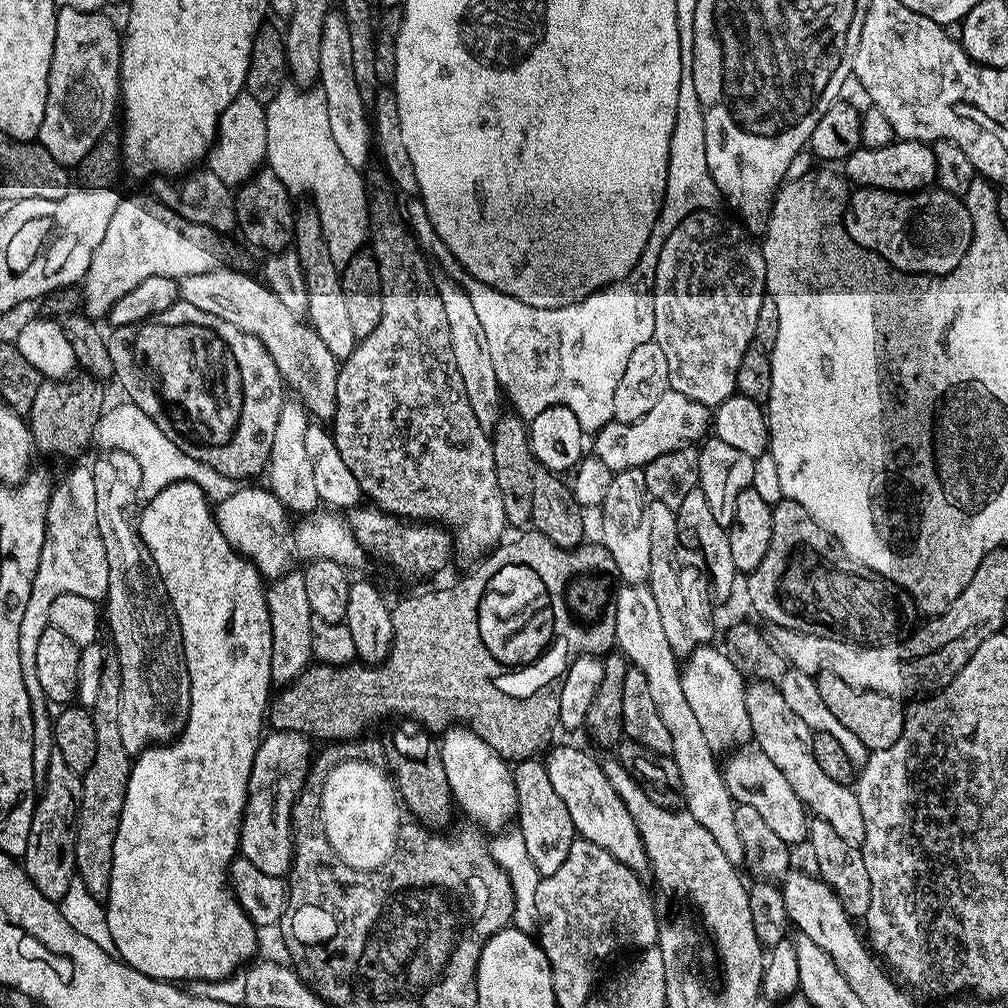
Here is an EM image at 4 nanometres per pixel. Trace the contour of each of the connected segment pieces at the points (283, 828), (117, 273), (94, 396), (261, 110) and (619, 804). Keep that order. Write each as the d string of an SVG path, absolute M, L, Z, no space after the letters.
M275 730L269 731L261 739L258 750L254 756L254 766L250 770L250 782L248 783L248 801L244 807L244 820L240 824L240 846L238 849L239 855L248 859L258 868L259 871L274 876L287 877L289 875L289 868L292 867L293 857L293 841L292 841L292 808L296 805L296 799L299 798L300 792L304 788L305 781L309 779L308 768L310 772L310 765L314 760L314 751L312 752L313 741L309 737L303 736L300 732L278 732Z
M151 195L128 196L117 199L116 209L106 226L106 234L102 234L102 242L98 242L98 250L94 250L90 266L82 281L83 311L92 318L107 317L111 308L130 290L141 285L146 278L162 275L174 281L181 281L190 274L204 274L206 270L223 268L231 265L232 244L221 233L210 226L202 226L198 222L190 222L182 218L173 208L167 208L161 200Z
M73 374L63 380L41 379L34 406L26 417L35 451L48 456L78 455L97 435L100 417L106 408L104 388L101 381L87 374Z
M243 91L223 111L217 128L217 139L208 155L208 168L224 185L238 188L251 180L267 159L265 105Z
M555 748L547 753L549 756L546 767L558 798L562 798L562 802L566 802L566 810L570 810L573 829L583 839L614 854L618 862L633 868L638 874L643 873L648 868L648 856L644 853L638 826L634 818L630 818L630 810L626 810L622 798L610 784L610 778L606 778L603 763L580 748Z

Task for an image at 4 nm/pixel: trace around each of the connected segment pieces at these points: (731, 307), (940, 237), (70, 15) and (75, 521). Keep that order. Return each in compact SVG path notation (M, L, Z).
M705 210L702 212L695 212L694 214L690 214L686 219L683 220L681 224L674 230L674 234L670 234L670 238L666 238L666 242L662 246L662 254L658 254L658 266L656 267L656 281L654 282L654 286L652 287L652 301L654 302L654 334L652 335L652 339L658 342L658 346L662 346L662 354L666 354L666 363L668 365L668 387L671 391L676 393L680 393L686 396L686 398L691 398L696 402L702 402L703 405L708 406L709 408L715 408L720 405L722 401L726 398L732 396L736 392L736 382L737 382L737 372L738 372L738 362L742 362L742 354L746 354L746 350L750 347L753 347L753 334L754 327L756 326L756 321L758 319L758 311L760 311L760 306L766 297L767 284L766 280L766 264L765 264L765 256L763 253L763 249L756 243L756 245L752 242L751 238L747 236L746 233L743 232L745 229L741 227L739 223L731 224L728 220L723 220L720 216L715 216L717 213L712 210Z
M880 188L853 191L848 205L852 234L878 248L902 268L914 268L925 276L945 276L962 262L972 241L972 222L965 201L941 190L883 192Z
M60 8L56 13L54 58L46 90L46 114L38 142L65 166L78 166L101 143L120 99L121 33L103 11Z
M88 466L72 468L60 481L55 481L52 497L48 500L44 545L38 558L38 570L34 574L34 586L30 590L30 602L26 602L26 610L46 610L48 616L54 598L62 594L82 594L82 598L91 600L107 597L109 582L106 546L98 530L94 474Z

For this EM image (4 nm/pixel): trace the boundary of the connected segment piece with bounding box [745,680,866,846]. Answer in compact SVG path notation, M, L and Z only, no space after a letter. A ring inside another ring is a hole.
M754 680L745 690L747 713L750 714L750 726L755 747L760 749L782 774L786 774L790 786L794 786L794 794L803 802L804 807L815 819L830 822L830 826L846 842L860 846L864 843L866 826L862 822L862 810L858 807L858 798L849 785L834 782L818 766L818 758L814 758L812 733L814 731L790 706L786 706L786 698L782 698L779 687L765 680Z

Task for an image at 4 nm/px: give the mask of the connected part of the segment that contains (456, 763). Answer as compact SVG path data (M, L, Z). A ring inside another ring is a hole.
M467 726L449 727L443 733L439 747L446 779L459 809L461 806L465 814L476 823L473 825L492 834L503 833L511 825L508 823L511 820L513 823L518 816L516 783L509 761L498 755L490 746L486 746L486 742L482 742L482 738L478 738L478 734Z

